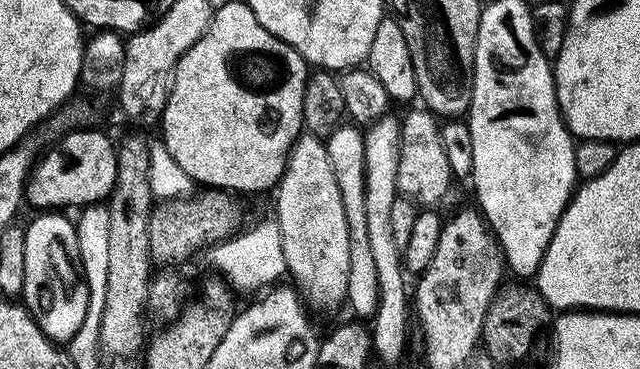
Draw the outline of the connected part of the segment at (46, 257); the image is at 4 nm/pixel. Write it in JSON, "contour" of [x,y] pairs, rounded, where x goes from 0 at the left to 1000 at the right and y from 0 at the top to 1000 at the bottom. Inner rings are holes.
{"contour":[[[64,575],[56,585],[58,593],[53,596],[47,612],[42,612],[42,634],[47,648],[55,659],[64,656],[58,667],[58,678],[55,672],[47,675],[41,694],[41,715],[44,721],[44,732],[39,740],[39,767],[34,775],[33,797],[36,799],[36,827],[41,840],[45,843],[47,851],[56,862],[59,878],[64,883],[64,897],[72,905],[78,921],[78,927],[84,932],[108,932],[114,924],[114,911],[130,878],[131,851],[133,851],[133,824],[134,824],[134,799],[131,794],[127,797],[114,797],[114,786],[106,775],[105,767],[95,764],[95,753],[108,753],[114,743],[114,715],[117,726],[117,710],[108,702],[108,667],[100,656],[95,645],[108,645],[113,648],[117,634],[117,612],[116,604],[106,602],[105,593],[100,591],[100,577],[95,575]],[[63,743],[77,743],[77,764],[58,764],[58,751]]]}

